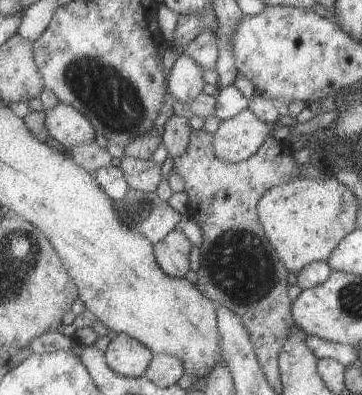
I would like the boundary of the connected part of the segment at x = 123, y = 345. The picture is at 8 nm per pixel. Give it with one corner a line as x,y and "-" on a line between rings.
119,333
111,340
105,352
105,362
115,374
142,377
154,356
155,354
138,340
128,334

